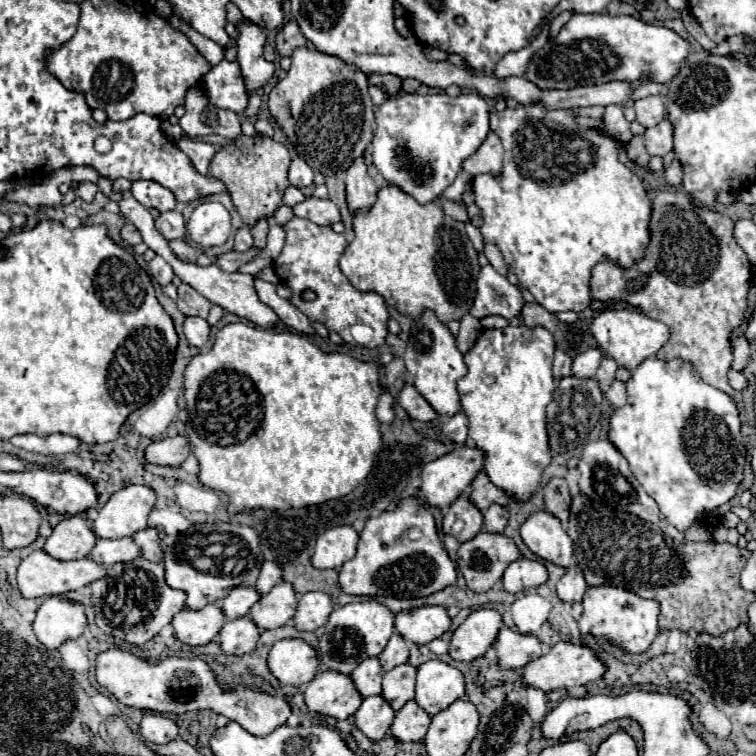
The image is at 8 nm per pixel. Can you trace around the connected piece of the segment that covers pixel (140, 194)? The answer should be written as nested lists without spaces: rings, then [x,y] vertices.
[[[134,181],[132,183],[132,195],[138,203],[142,203],[146,209],[158,209],[160,213],[170,211],[176,207],[176,199],[172,191],[162,187],[156,181]]]

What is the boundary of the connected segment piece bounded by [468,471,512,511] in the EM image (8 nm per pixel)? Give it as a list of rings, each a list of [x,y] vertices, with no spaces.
[[[484,471],[472,481],[468,497],[474,501],[474,505],[478,505],[480,511],[486,511],[492,503],[498,503],[498,505],[506,507],[512,501],[512,497],[506,491],[502,491],[500,487],[496,487]]]

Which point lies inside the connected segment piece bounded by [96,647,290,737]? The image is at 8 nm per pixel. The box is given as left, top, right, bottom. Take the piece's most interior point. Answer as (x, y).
(174, 685)

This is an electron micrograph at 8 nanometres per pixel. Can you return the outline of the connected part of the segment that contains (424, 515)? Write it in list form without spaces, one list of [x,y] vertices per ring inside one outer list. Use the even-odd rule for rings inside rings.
[[[406,497],[396,505],[396,509],[370,517],[360,533],[356,555],[340,569],[340,587],[350,595],[384,595],[398,599],[428,597],[454,581],[456,565],[450,561],[438,539],[434,515],[418,501],[418,497]],[[410,527],[418,527],[422,531],[418,541],[408,539]]]

